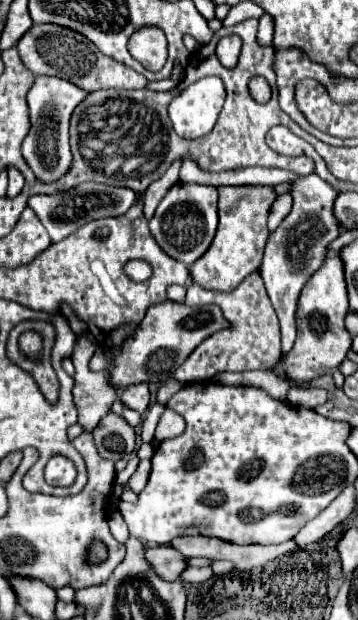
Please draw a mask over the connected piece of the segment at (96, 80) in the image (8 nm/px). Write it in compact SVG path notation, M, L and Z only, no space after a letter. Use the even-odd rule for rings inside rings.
M32 25L30 31L18 41L16 49L22 63L34 75L54 75L78 85L88 93L98 89L144 89L148 85L144 75L102 55L84 35L60 25Z

